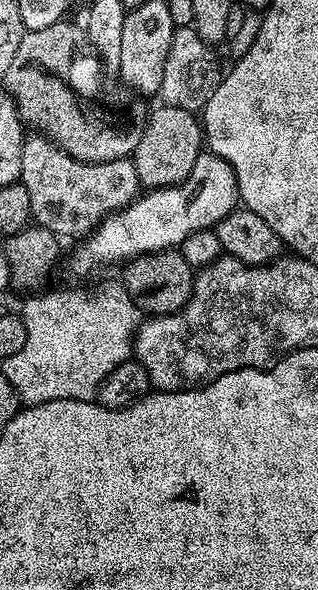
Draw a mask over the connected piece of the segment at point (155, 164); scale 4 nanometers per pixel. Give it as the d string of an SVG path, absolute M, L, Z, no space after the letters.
M157 105L148 115L148 123L142 132L142 140L138 140L138 148L131 154L134 168L138 172L141 187L148 190L160 190L164 186L177 186L194 168L194 160L202 153L206 139L202 129L202 122L193 111L174 108L173 106Z

